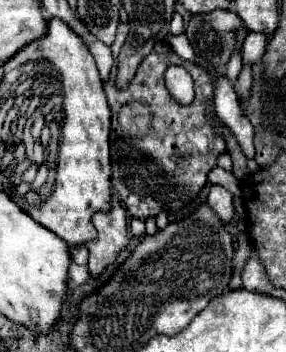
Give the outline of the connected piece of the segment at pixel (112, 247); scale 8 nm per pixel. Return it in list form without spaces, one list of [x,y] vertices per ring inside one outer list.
[[[112,194],[110,210],[96,212],[92,216],[92,224],[98,236],[86,242],[86,248],[90,250],[88,270],[92,276],[98,276],[110,262],[116,260],[118,252],[128,244],[126,210],[122,208],[120,198],[116,194]]]

